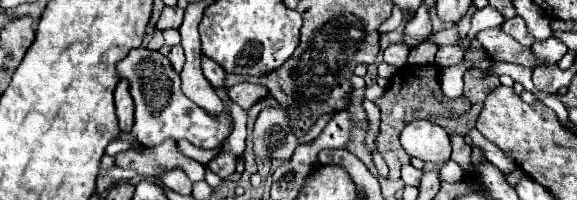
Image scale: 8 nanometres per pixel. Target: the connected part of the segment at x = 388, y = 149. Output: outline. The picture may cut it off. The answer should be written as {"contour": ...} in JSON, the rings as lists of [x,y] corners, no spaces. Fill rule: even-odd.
{"contour":[[[404,65],[404,67],[400,67],[398,73],[392,77],[392,83],[386,89],[386,93],[380,99],[376,99],[376,105],[382,111],[376,145],[378,145],[378,151],[382,153],[382,157],[386,159],[388,167],[390,167],[390,173],[388,173],[390,179],[398,179],[400,167],[410,163],[410,155],[402,149],[402,145],[398,141],[400,131],[410,121],[420,119],[420,117],[430,117],[430,115],[442,115],[442,117],[454,117],[452,113],[464,115],[470,109],[470,101],[466,97],[458,97],[458,99],[444,97],[442,89],[440,89],[440,69],[436,65],[424,65],[424,67]]]}

